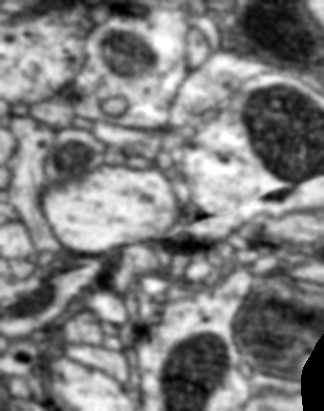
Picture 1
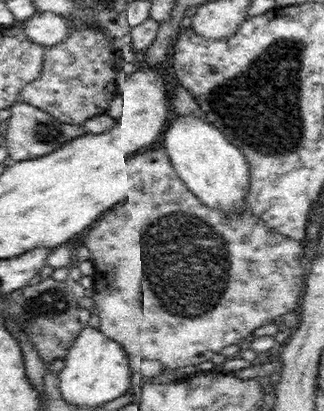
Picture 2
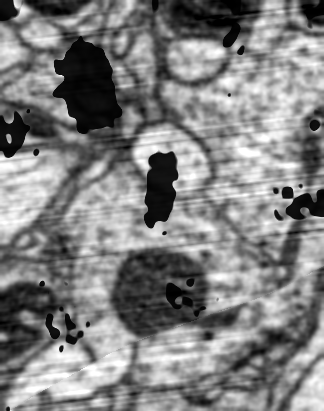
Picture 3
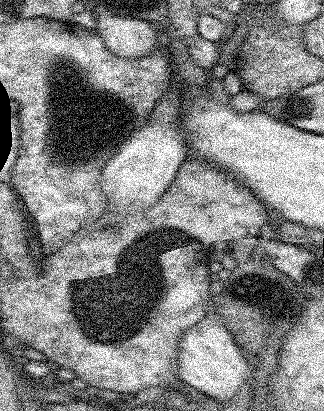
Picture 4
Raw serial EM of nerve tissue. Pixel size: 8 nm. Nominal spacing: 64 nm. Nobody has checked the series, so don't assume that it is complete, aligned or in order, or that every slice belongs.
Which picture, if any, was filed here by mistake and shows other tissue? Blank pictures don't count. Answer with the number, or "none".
1

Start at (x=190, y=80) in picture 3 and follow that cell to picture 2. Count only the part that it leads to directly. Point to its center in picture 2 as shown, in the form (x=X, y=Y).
(x=220, y=19)

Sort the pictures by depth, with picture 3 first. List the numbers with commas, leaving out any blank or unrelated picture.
3, 4, 2

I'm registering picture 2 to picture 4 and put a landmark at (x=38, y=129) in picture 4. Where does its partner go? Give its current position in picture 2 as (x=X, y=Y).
(x=307, y=114)

